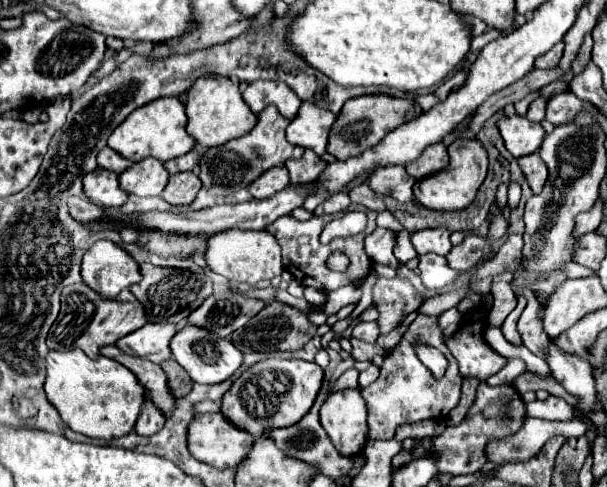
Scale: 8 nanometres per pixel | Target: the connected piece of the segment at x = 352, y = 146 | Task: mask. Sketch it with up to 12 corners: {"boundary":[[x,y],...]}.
{"boundary":[[391,95],[349,99],[327,151],[355,157],[421,107]]}

